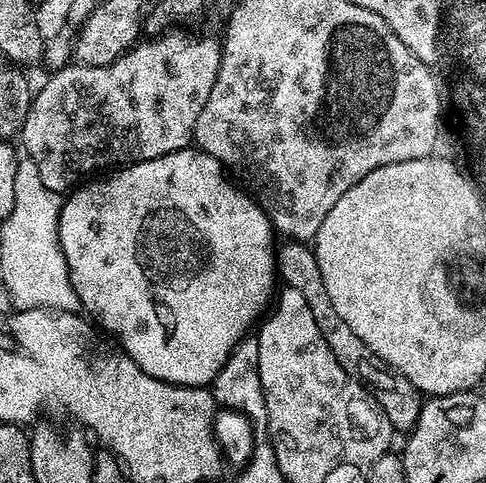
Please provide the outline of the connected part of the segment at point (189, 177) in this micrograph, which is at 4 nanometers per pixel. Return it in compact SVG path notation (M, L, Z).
M198 147L173 151L173 155L161 155L161 159L149 159L136 165L124 165L98 179L80 184L63 202L63 210L59 216L59 242L61 251L65 255L65 263L69 267L69 279L73 283L73 291L77 291L80 306L84 310L87 308L92 313L90 314L92 318L99 317L98 324L112 333L110 336L118 342L124 353L135 360L137 367L141 367L141 371L153 375L153 379L168 381L171 385L210 386L221 371L221 367L225 367L225 361L236 343L248 336L256 322L264 316L276 292L277 234L271 228L267 212L259 206L258 201L250 193L240 188L228 176L221 162Z

